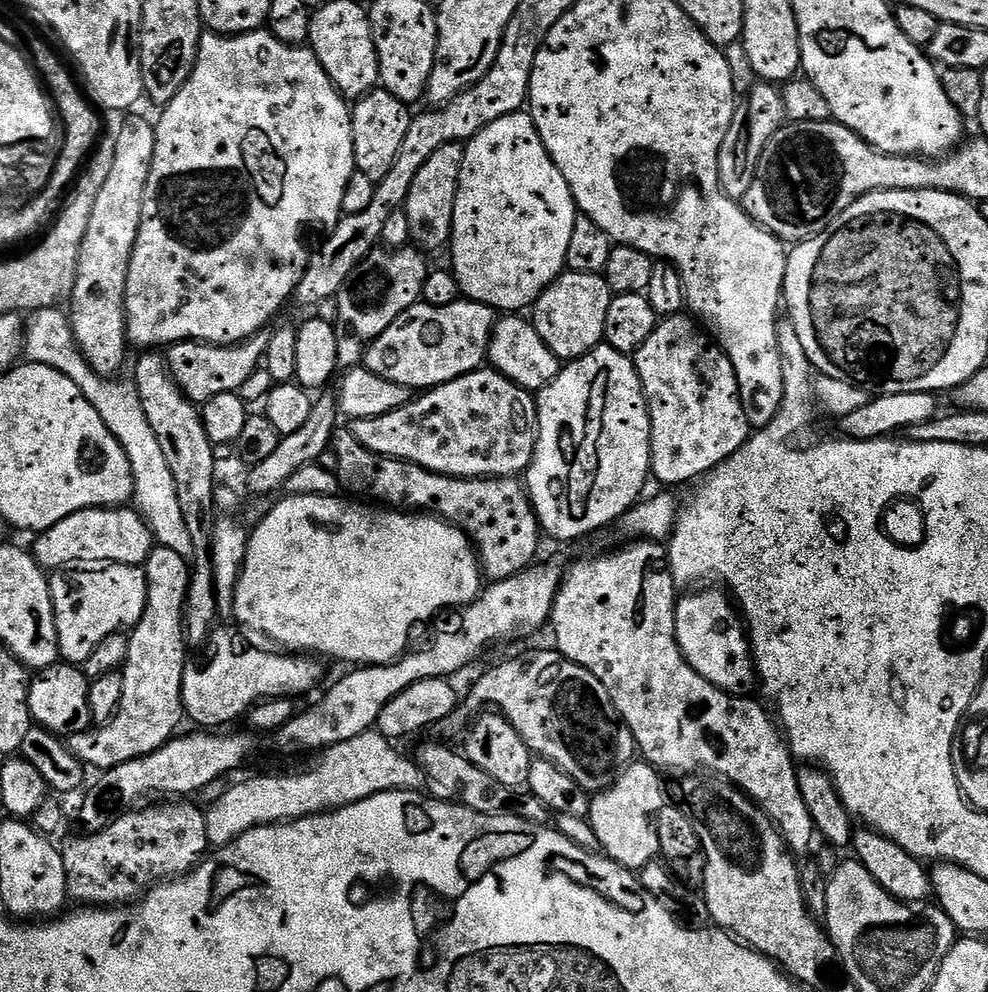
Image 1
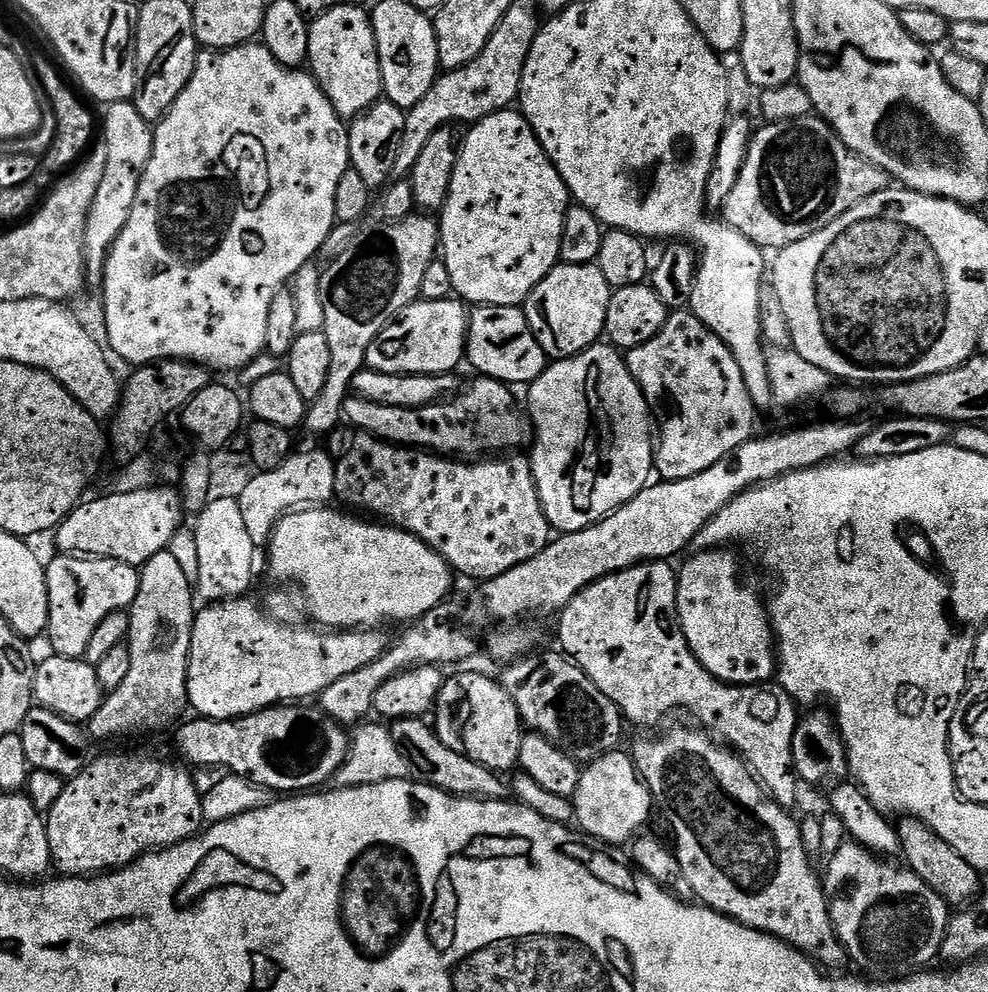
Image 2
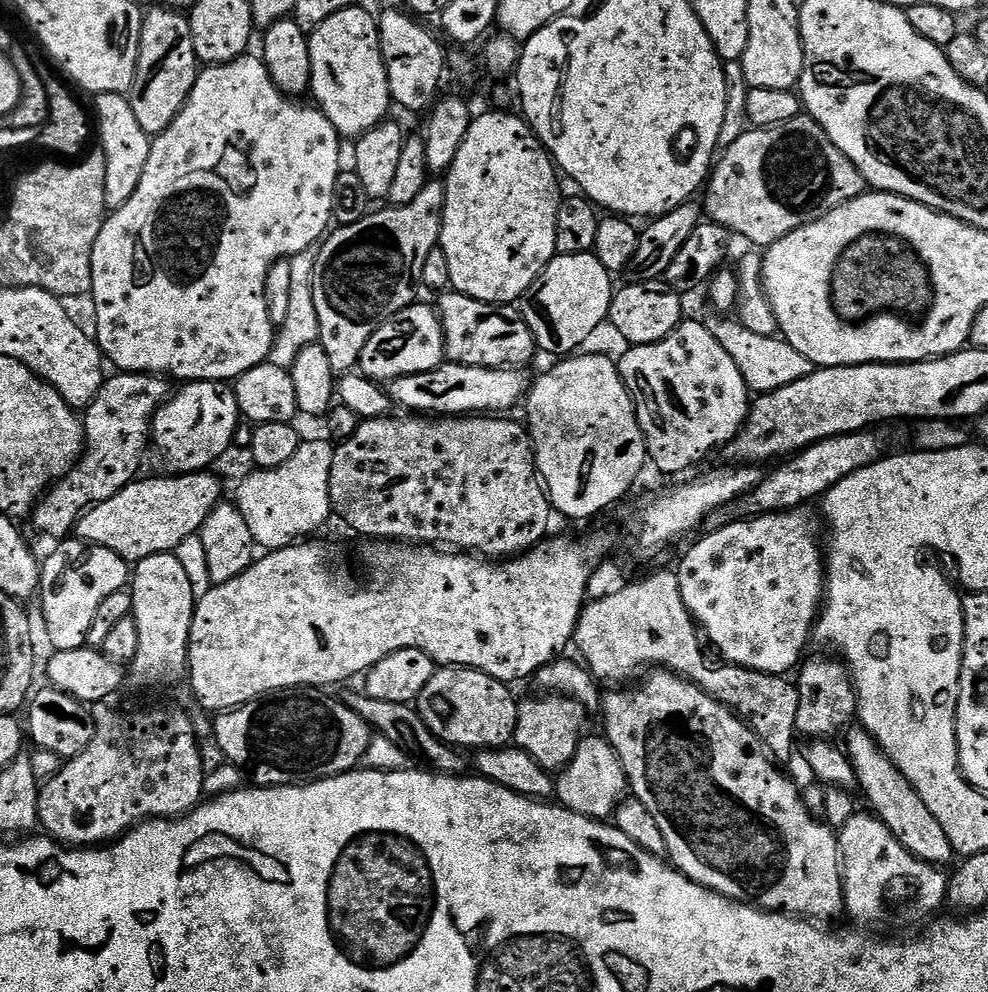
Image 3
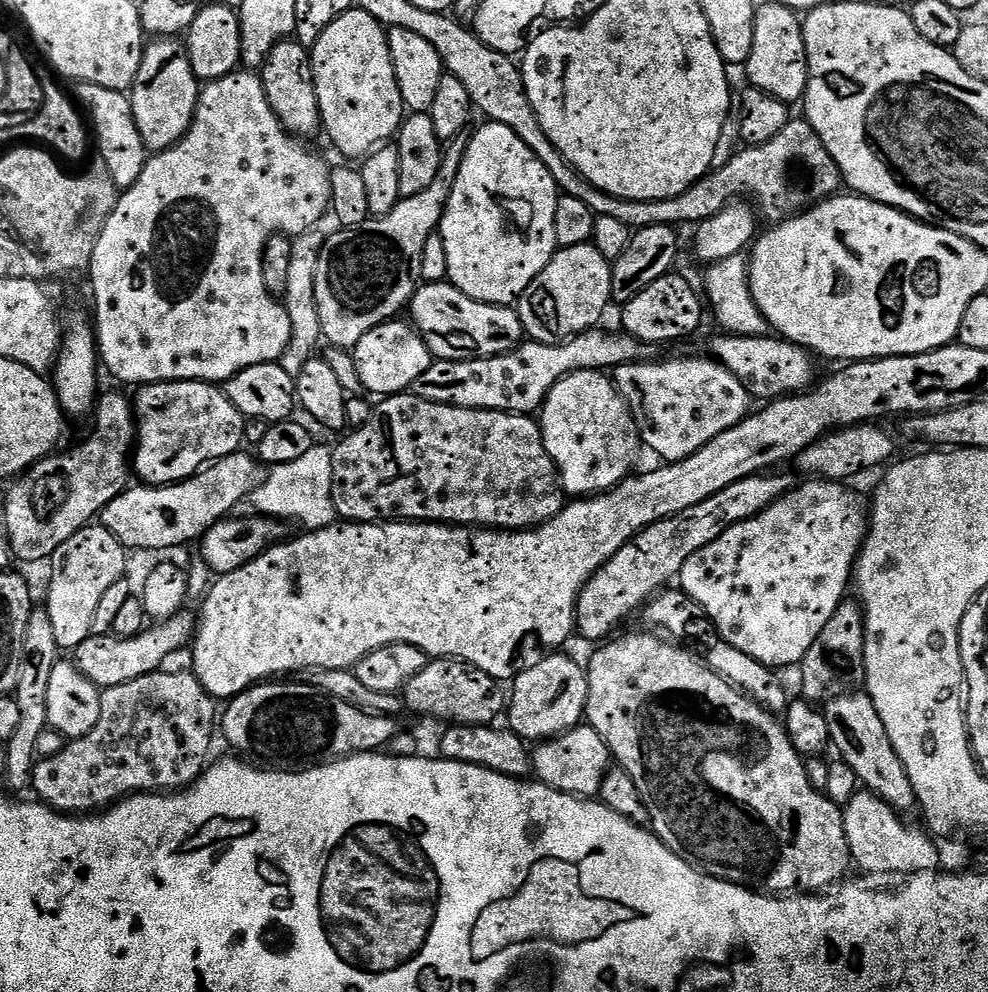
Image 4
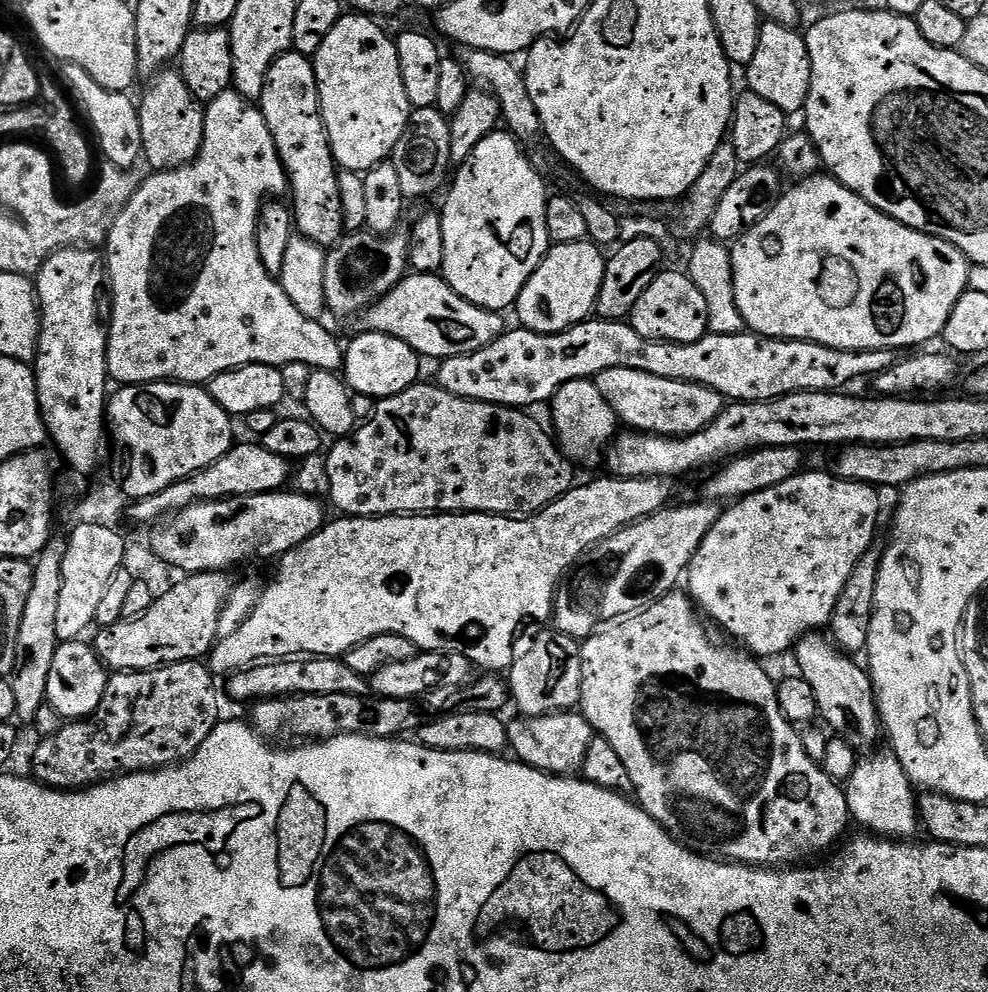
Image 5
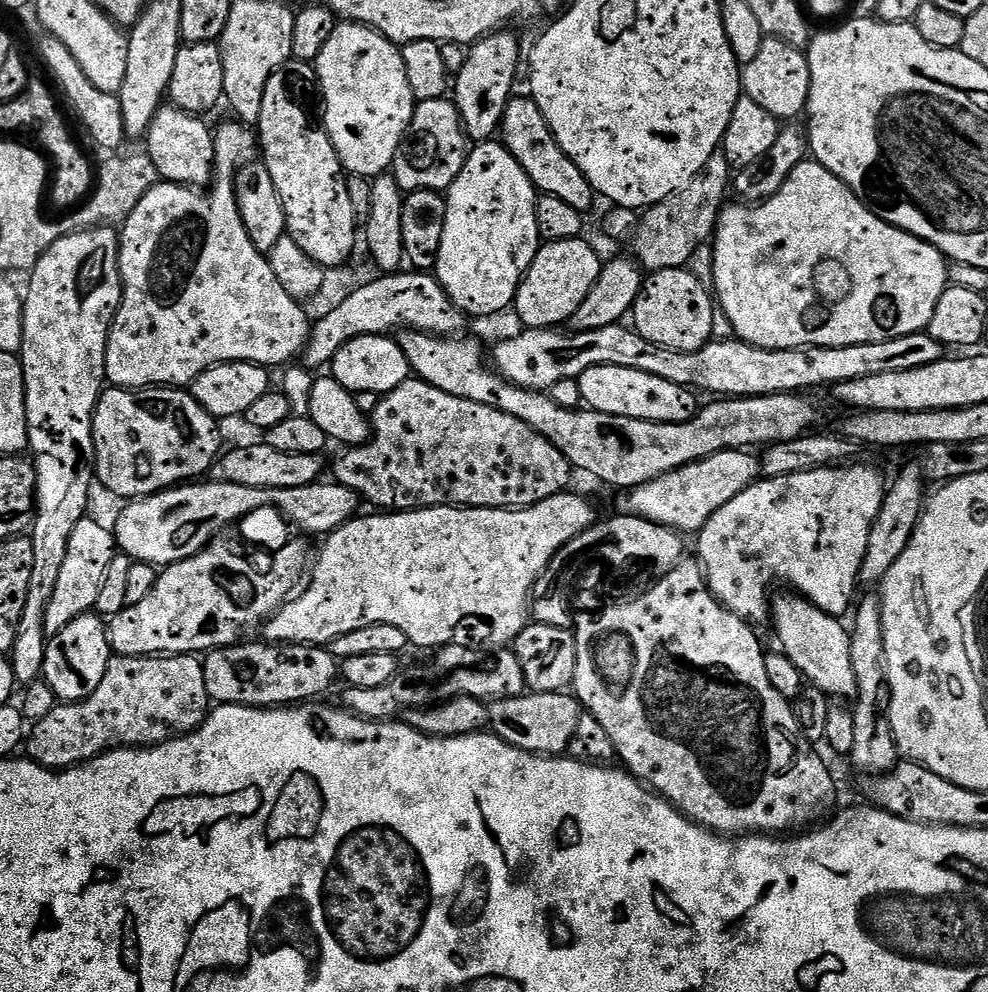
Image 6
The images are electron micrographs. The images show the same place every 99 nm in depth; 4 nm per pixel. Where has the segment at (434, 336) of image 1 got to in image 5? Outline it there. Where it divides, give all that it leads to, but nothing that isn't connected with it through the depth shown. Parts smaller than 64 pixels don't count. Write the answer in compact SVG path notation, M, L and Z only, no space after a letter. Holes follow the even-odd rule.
M360 332L344 348L343 379L358 396L393 396L421 379L421 357L406 342L381 332Z

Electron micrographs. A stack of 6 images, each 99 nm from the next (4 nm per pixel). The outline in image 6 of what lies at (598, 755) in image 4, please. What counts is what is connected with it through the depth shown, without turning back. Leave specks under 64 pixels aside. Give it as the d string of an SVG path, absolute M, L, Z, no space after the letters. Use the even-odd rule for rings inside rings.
M533 692L518 698L493 700L488 704L488 722L491 731L505 742L538 756L563 757L574 739L574 729L582 705L575 695L563 692Z

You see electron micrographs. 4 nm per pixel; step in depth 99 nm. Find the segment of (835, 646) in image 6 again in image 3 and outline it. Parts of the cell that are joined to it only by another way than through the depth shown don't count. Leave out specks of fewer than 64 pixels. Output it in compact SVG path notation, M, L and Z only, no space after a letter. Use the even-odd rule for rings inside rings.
M862 726L849 727L843 740L847 758L856 771L859 791L864 791L868 799L867 807L892 831L894 838L898 838L898 842L910 850L910 854L925 860L927 864L945 866L950 863L954 853L950 838L946 838L946 830L942 830L942 822L930 814L926 802L918 798L918 790L914 790L912 783L896 769L894 762L880 748L879 742Z

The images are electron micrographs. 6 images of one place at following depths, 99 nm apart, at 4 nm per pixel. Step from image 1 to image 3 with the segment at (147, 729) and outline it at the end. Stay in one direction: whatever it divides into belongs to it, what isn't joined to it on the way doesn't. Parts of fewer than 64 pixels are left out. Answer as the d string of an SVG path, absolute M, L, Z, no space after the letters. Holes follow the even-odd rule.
M163 552L135 563L130 580L132 615L138 626L139 654L128 668L128 682L136 688L170 686L187 675L190 626L196 597L190 578L175 553Z

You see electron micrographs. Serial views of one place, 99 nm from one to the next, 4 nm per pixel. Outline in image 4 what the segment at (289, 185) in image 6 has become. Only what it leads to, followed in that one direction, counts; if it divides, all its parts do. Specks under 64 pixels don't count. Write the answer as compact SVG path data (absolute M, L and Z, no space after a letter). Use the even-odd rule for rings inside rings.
M295 38L283 40L274 46L274 50L270 50L262 69L262 79L266 98L283 128L300 138L309 138L316 131L321 131L318 90L309 49L303 48Z

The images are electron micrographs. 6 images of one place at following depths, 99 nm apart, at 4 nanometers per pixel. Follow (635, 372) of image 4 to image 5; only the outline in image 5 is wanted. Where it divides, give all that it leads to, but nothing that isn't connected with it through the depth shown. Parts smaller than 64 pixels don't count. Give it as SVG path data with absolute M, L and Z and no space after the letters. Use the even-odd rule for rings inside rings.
M615 368L602 370L594 383L604 401L616 411L629 429L652 432L656 436L689 436L714 422L726 403L723 396L701 384L678 382L670 378L654 378L654 374L642 374L638 370Z

